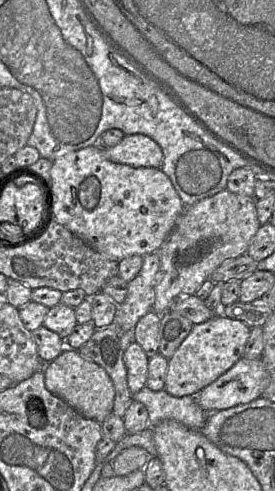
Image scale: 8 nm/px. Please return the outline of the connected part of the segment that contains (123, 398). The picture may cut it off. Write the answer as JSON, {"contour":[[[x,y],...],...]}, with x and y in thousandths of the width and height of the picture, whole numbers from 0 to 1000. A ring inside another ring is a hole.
{"contour":[[[411,656],[385,668],[353,670],[284,715],[389,758],[418,792],[411,841],[447,851],[480,817],[480,802],[462,780],[440,680]]]}

